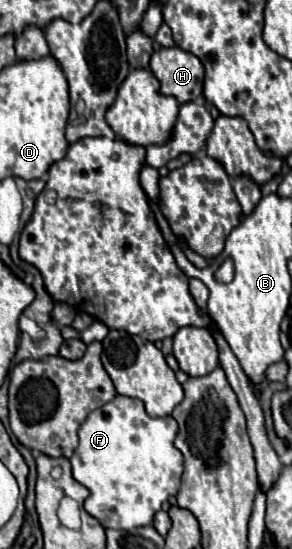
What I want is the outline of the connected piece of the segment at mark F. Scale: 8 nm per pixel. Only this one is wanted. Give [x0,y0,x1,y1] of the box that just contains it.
[71,395,181,529]

